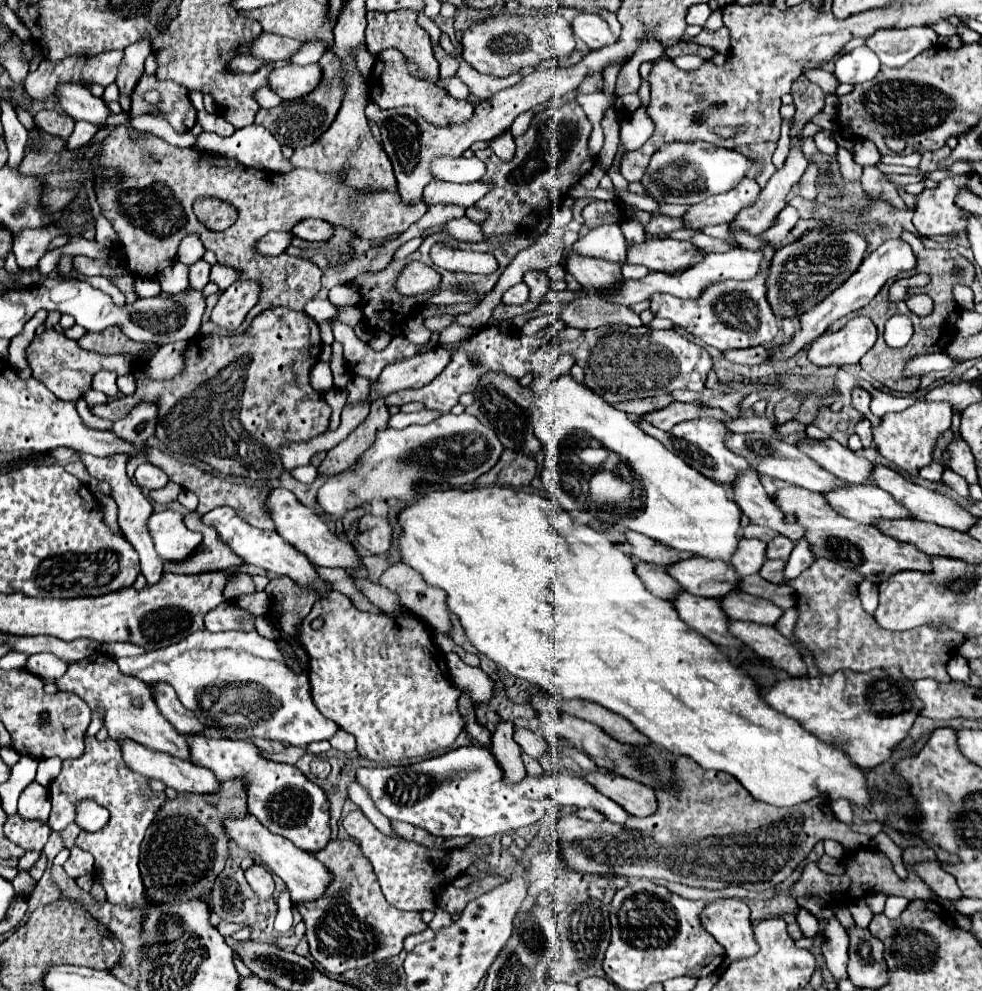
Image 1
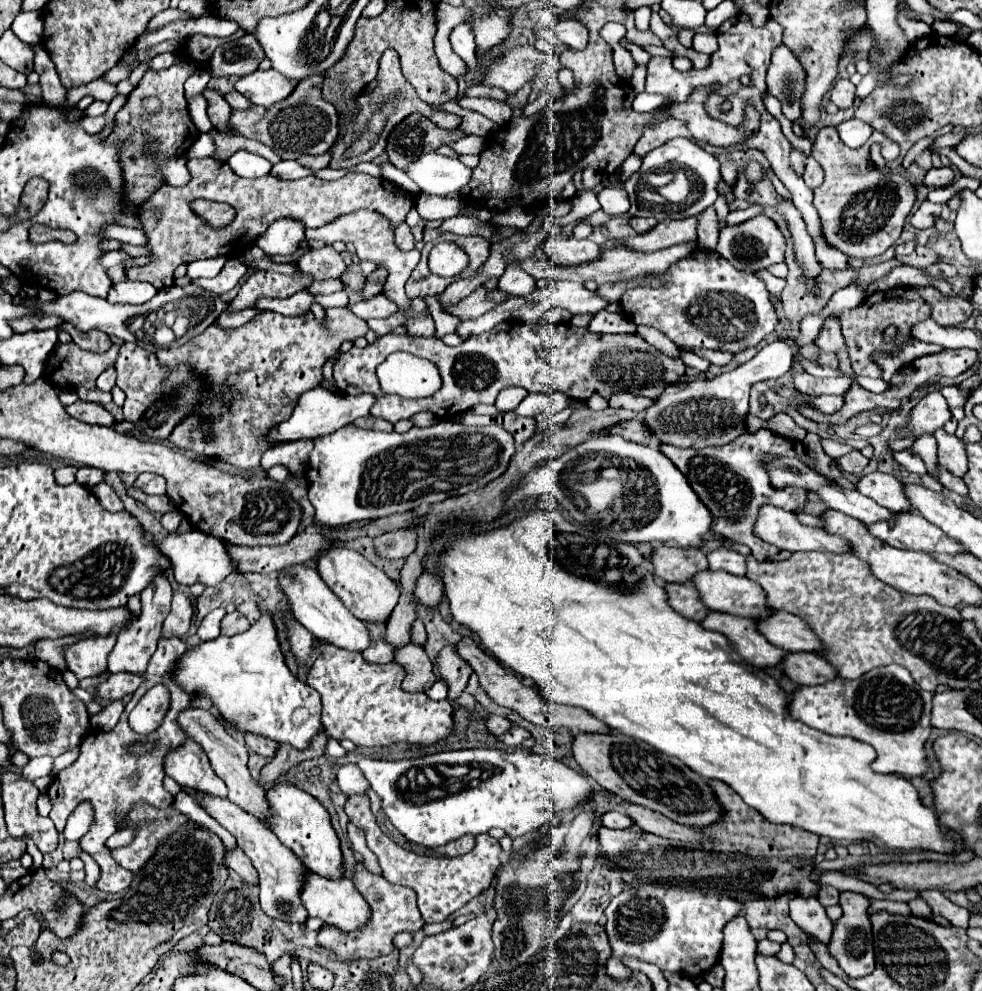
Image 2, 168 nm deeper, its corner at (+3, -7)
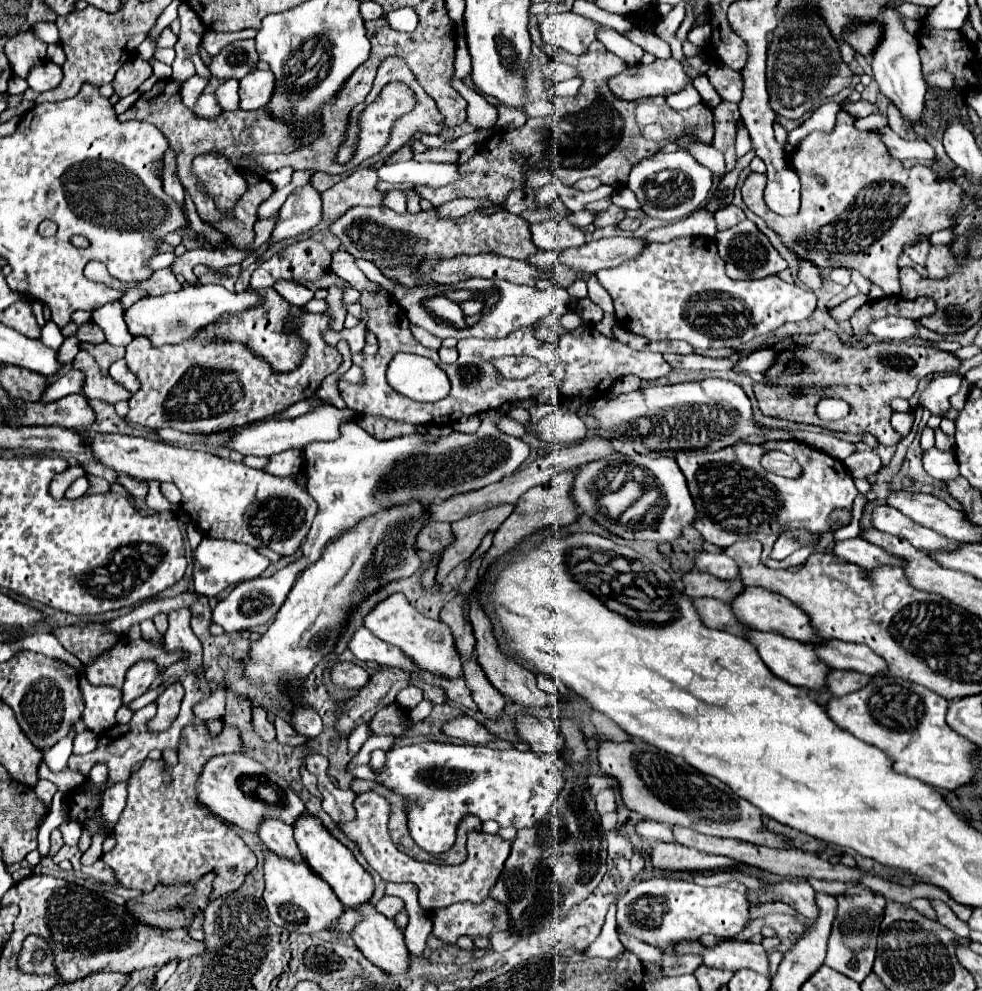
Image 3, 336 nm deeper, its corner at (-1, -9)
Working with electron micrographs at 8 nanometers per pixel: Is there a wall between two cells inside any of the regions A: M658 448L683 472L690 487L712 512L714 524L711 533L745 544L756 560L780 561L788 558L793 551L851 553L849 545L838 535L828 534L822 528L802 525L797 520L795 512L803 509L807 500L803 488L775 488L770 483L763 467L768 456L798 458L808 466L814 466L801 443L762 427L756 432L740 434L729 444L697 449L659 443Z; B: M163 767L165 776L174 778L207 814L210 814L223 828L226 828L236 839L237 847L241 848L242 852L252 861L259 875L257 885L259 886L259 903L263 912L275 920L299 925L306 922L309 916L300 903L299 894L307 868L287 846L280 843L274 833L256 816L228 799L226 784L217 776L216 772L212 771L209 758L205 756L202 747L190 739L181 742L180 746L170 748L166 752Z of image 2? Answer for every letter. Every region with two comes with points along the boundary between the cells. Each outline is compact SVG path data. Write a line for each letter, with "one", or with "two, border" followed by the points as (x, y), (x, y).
A: two, border (794, 512), (763, 503), (758, 508), (752, 524), (755, 535), (789, 552)
B: two, border (185, 789), (195, 788), (226, 797)

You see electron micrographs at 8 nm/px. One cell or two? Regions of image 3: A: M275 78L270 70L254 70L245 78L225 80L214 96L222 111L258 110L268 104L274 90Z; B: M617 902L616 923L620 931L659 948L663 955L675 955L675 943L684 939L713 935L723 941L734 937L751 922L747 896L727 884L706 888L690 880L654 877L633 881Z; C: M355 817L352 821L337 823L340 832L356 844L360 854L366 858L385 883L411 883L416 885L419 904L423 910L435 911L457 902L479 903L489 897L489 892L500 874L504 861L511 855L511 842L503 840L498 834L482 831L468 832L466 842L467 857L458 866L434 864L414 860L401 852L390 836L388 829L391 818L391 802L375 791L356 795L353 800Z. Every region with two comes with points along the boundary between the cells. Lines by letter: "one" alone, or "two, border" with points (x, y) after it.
A: two, border (239, 81), (237, 90), (239, 108)
B: one
C: one

